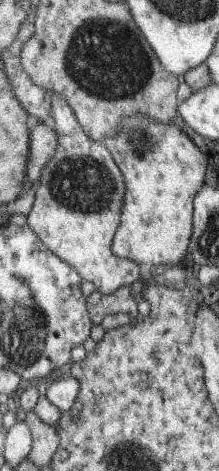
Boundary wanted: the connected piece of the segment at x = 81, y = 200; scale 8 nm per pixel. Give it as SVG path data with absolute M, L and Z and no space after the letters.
M56 91L51 96L50 120L55 125L57 150L42 169L40 187L27 215L27 224L60 259L76 268L81 279L93 283L95 289L104 294L114 293L122 286L139 281L142 273L142 265L117 256L112 249L122 217L124 177L110 150L82 131L75 111Z

